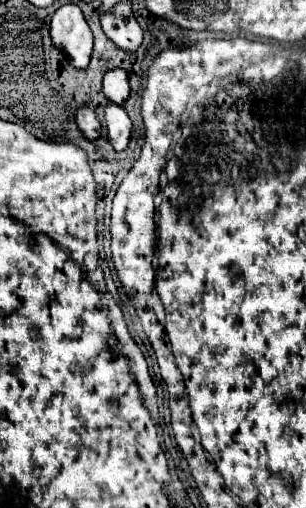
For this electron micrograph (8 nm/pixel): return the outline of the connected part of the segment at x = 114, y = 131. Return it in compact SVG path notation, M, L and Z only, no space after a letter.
M108 104L104 110L104 120L108 126L108 140L114 150L124 150L128 146L132 122L122 106Z

